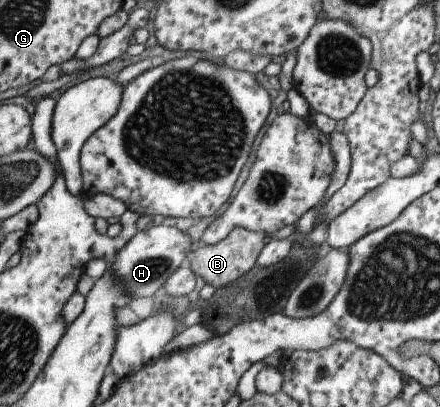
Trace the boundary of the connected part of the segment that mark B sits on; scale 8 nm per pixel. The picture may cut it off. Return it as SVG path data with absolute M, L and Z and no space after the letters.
M232 228L223 240L213 244L198 245L197 249L192 253L192 260L188 267L206 285L212 285L215 288L224 287L231 284L255 265L256 258L260 250L265 246L267 238L268 236L262 232L253 232L244 228Z

